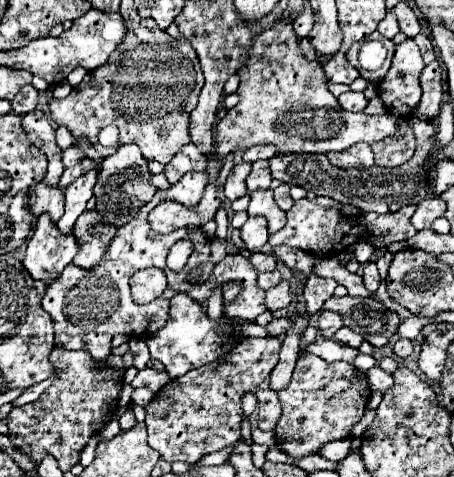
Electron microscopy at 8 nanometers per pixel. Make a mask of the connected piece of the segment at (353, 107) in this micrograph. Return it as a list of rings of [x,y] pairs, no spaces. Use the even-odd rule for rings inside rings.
[[[352,90],[340,94],[338,100],[340,100],[340,106],[344,110],[348,110],[348,112],[362,112],[366,108],[366,104],[368,104],[368,100],[366,100],[366,96],[362,92],[352,92]]]

